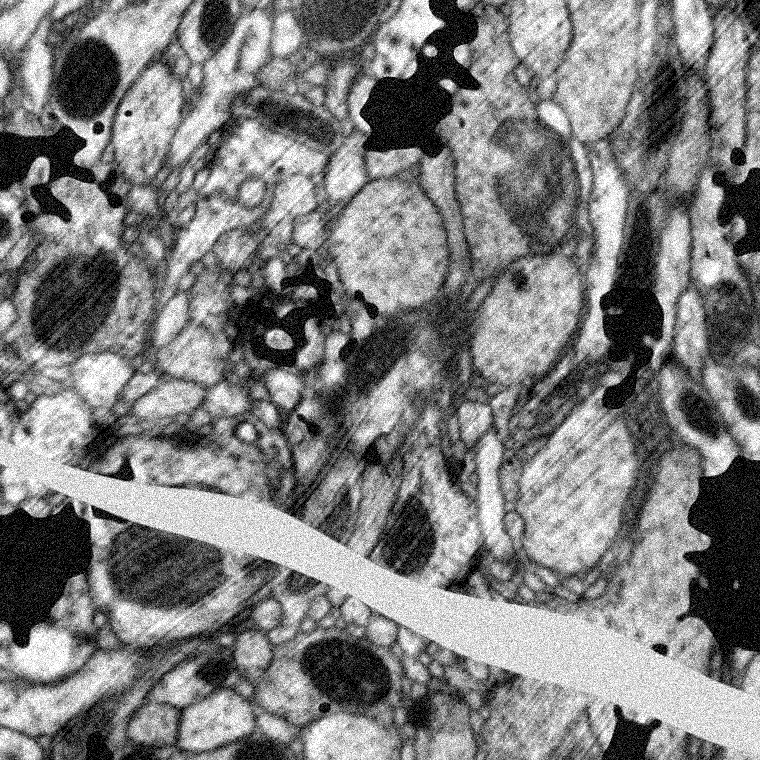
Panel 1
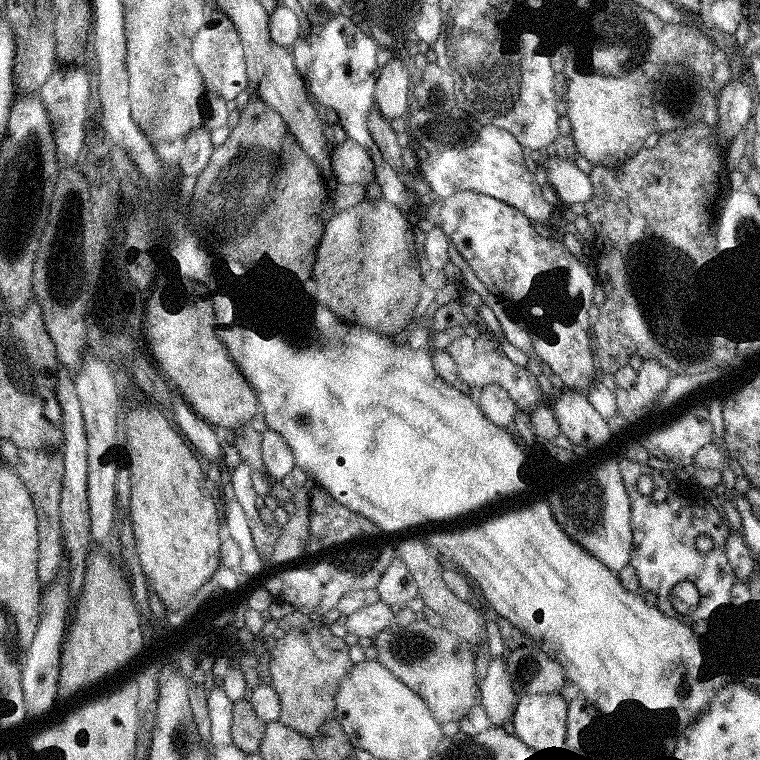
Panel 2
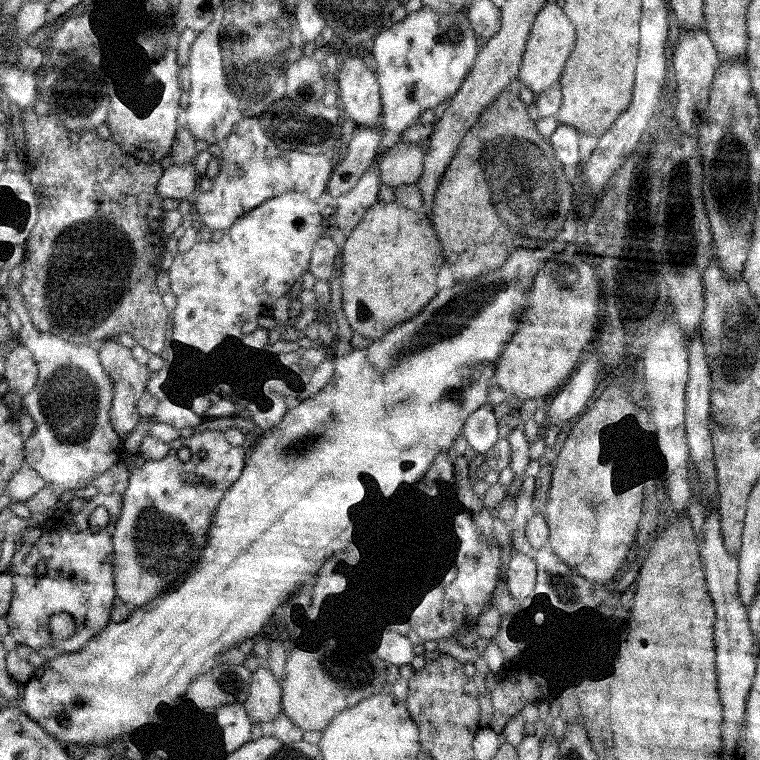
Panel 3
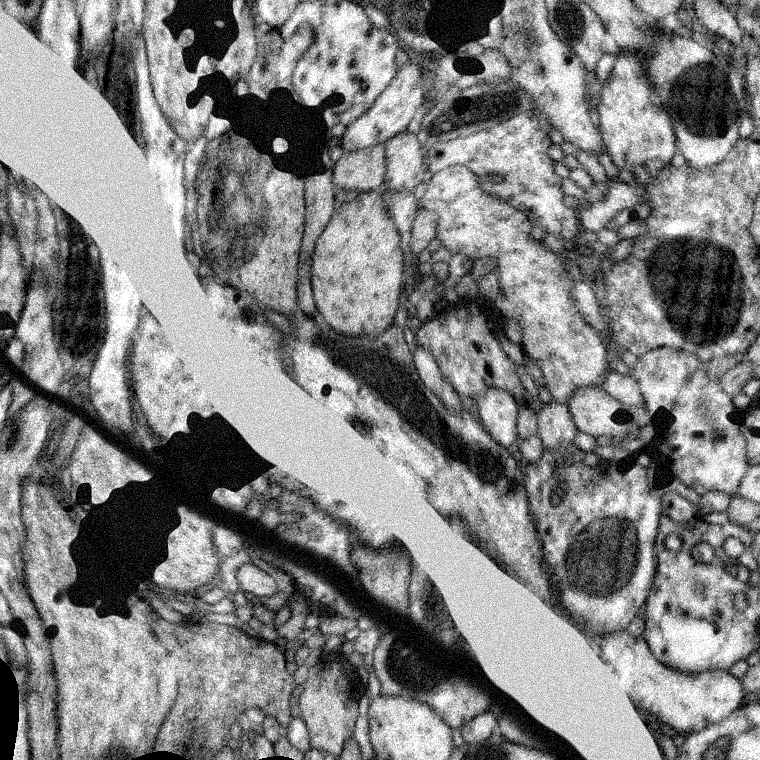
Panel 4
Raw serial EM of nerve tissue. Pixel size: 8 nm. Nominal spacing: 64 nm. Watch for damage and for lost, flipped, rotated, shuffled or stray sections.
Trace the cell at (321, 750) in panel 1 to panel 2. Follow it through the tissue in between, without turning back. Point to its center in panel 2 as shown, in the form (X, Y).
(388, 720)

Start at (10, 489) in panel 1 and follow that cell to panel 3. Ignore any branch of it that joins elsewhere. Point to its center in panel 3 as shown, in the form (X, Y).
(74, 441)

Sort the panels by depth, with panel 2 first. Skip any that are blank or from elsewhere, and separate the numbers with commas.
2, 3, 4, 1

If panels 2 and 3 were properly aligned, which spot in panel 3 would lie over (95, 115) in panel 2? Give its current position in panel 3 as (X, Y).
(667, 97)

